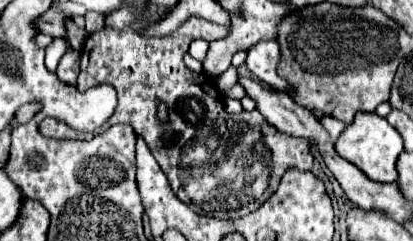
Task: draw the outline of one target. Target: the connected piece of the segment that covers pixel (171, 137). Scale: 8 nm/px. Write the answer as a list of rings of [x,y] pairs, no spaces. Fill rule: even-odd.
[[[191,17],[183,23],[183,27],[161,39],[143,39],[137,33],[143,27],[143,23],[119,31],[105,27],[85,41],[77,89],[109,83],[117,91],[117,109],[101,131],[115,123],[129,123],[135,133],[147,141],[175,193],[181,187],[179,175],[183,175],[183,191],[187,191],[187,199],[191,199],[191,203],[205,203],[205,197],[213,195],[215,219],[245,217],[257,211],[273,195],[285,171],[311,171],[311,141],[277,131],[263,119],[263,115],[259,115],[259,111],[243,111],[239,119],[239,113],[229,115],[223,109],[223,123],[215,123],[215,81],[205,73],[189,71],[189,67],[183,63],[183,55],[187,53],[189,43],[195,39],[225,37],[225,27]],[[159,99],[163,99],[169,107],[171,123],[167,127],[163,127],[155,117]],[[235,161],[239,161],[237,167]],[[245,161],[253,161],[253,165],[247,165]]]

